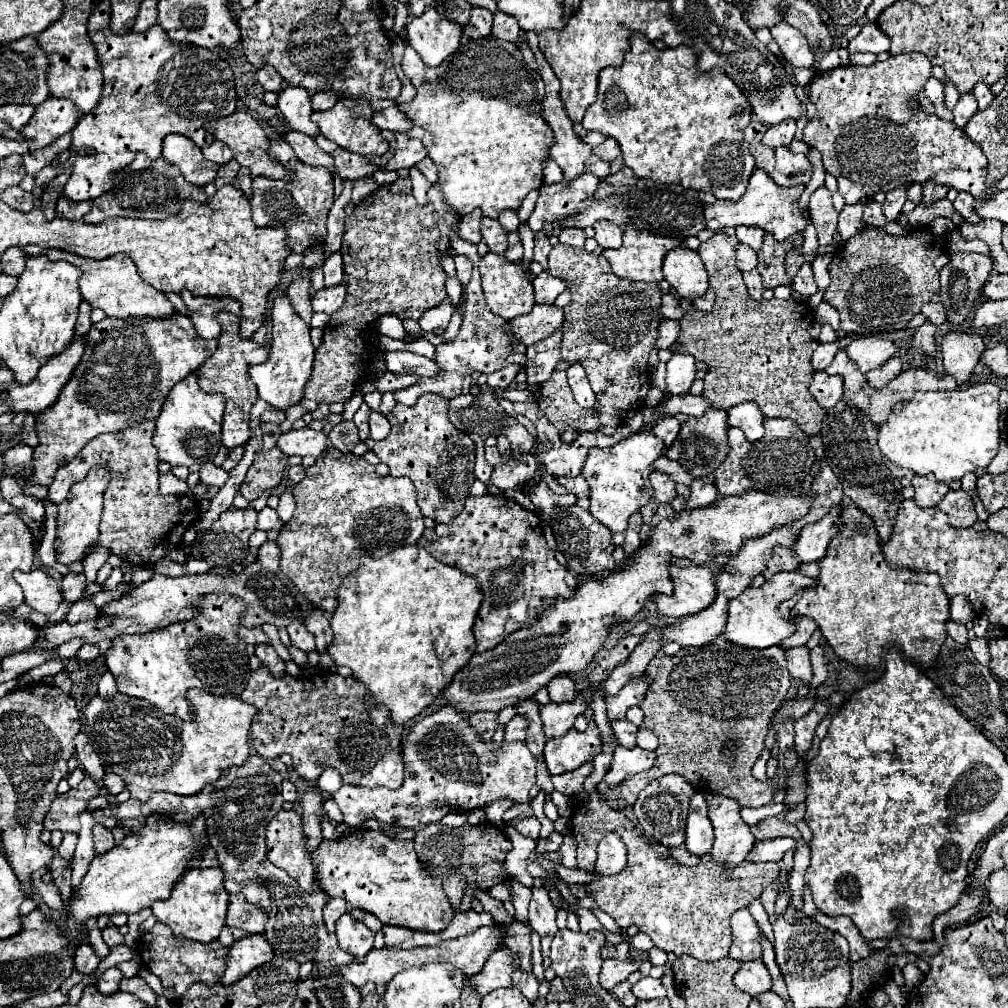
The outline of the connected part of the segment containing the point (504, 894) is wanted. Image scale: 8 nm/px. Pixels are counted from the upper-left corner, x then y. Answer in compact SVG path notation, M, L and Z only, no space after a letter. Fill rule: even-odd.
M509 883L495 885L495 887L491 887L487 893L489 893L493 899L497 899L497 901L507 901L507 899L511 899L511 887L509 887Z

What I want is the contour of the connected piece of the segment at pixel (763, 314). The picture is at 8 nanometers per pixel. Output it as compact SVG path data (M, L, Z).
M719 233L711 237L709 241L701 243L699 247L699 257L709 273L709 285L715 289L717 299L715 299L715 309L711 313L695 311L689 309L681 317L681 335L679 343L671 347L673 353L691 353L695 359L703 359L709 365L709 373L705 377L705 399L719 409L729 409L735 407L743 401L755 403L765 417L789 417L799 423L801 431L805 431L809 437L817 435L821 431L821 421L825 417L825 409L813 403L813 395L809 393L809 385L813 379L815 369L811 367L811 355L817 349L817 341L811 339L809 327L813 325L813 309L805 301L795 301L795 299L761 299L753 301L747 295L747 287L743 283L741 271L735 267L735 257L733 249L737 247L737 237Z

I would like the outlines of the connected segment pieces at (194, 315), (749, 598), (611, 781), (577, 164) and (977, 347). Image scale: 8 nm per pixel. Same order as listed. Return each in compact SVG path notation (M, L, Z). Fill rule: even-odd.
M187 289L180 293L189 309L189 319L193 321L193 327L201 337L211 337L217 339L221 334L221 323L217 315L221 312L235 313L241 315L241 303L231 299L231 297L195 297Z
M799 571L791 573L775 573L771 579L767 579L759 589L747 587L739 597L729 601L729 619L725 627L725 637L733 641L735 645L745 645L753 649L767 649L773 645L781 645L781 641L795 633L795 625L791 619L783 619L779 613L779 605L785 599L791 599L799 589L815 587L817 579L801 575Z
M617 747L615 755L613 755L611 769L607 771L607 775L603 777L603 781L599 783L597 791L601 793L601 797L605 797L627 775L649 771L653 767L653 763L655 763L655 751L645 751L641 747L633 747L633 749Z
M527 33L527 45L529 45L529 49L531 49L533 55L535 55L537 69L539 69L539 73L541 73L541 77L543 77L543 83L545 83L545 97L543 97L543 105L541 105L541 117L543 117L543 121L553 129L553 139L555 139L555 143L551 145L551 159L563 169L565 181L573 181L573 177L579 177L581 173L595 173L595 175L599 175L601 179L607 177L607 175L609 175L609 163L603 161L603 159L599 159L599 157L595 157L595 155L591 153L593 147L587 145L587 143L583 143L581 137L573 131L573 123L569 121L569 117L567 117L567 113L565 113L565 107L561 105L559 79L555 77L555 73L551 71L549 63L547 63L545 57L543 57L543 53L539 51L539 43L537 43L537 35L535 35L535 33Z
M953 331L943 337L941 351L943 351L945 371L957 377L959 381L969 381L975 365L979 363L985 351L985 345L979 335Z

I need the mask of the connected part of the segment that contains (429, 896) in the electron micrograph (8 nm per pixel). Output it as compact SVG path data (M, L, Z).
M357 829L341 839L327 841L319 845L319 849L313 855L313 861L317 865L317 877L321 887L329 897L345 897L351 907L361 907L373 915L383 925L399 925L415 931L427 931L427 933L437 933L443 931L449 921L453 919L453 911L449 905L447 895L443 893L443 877L429 875L423 871L423 865L419 863L413 841L397 841L389 839L383 831L369 831L369 829Z

